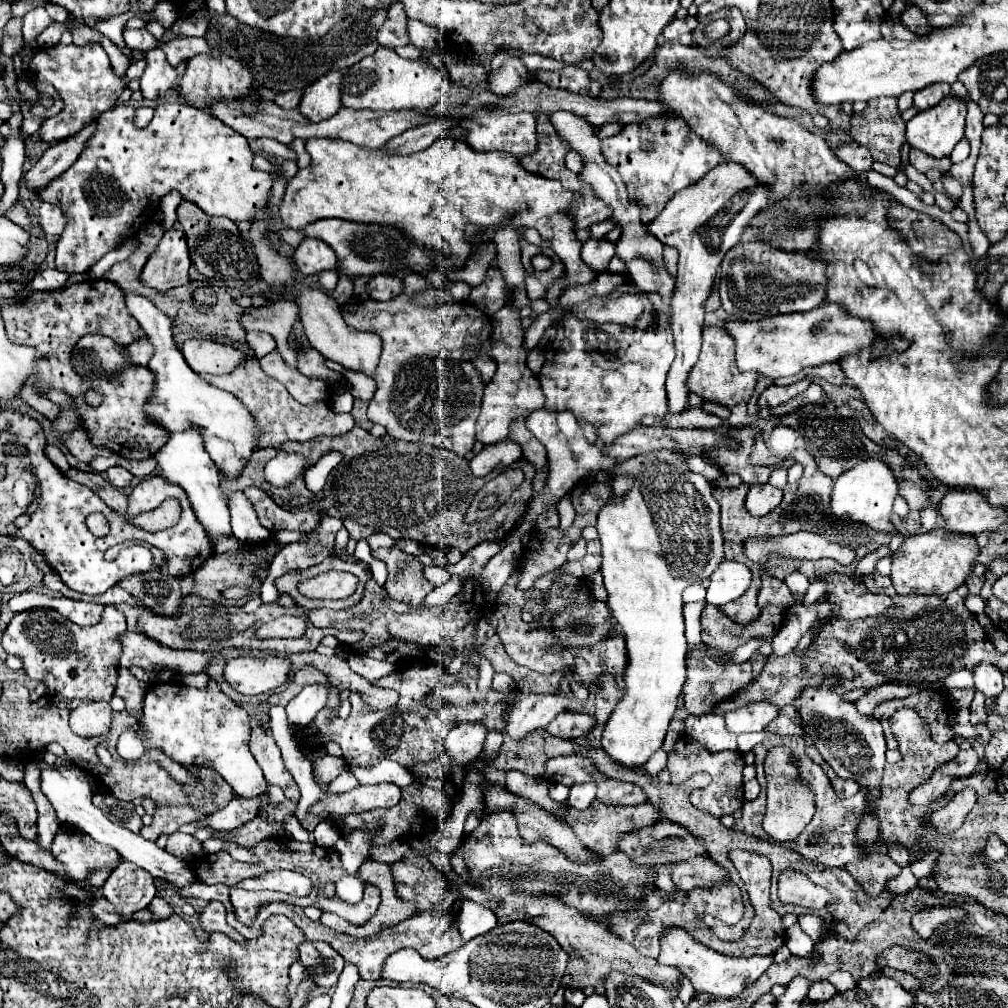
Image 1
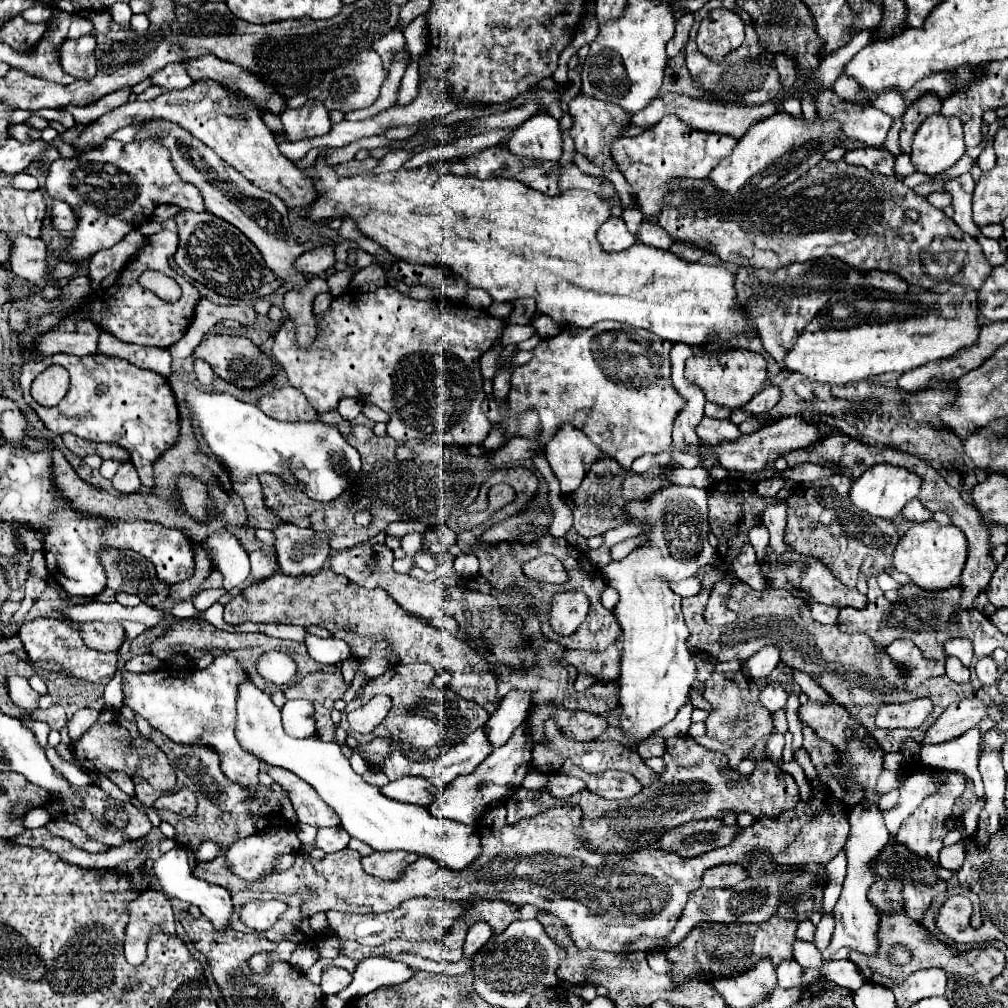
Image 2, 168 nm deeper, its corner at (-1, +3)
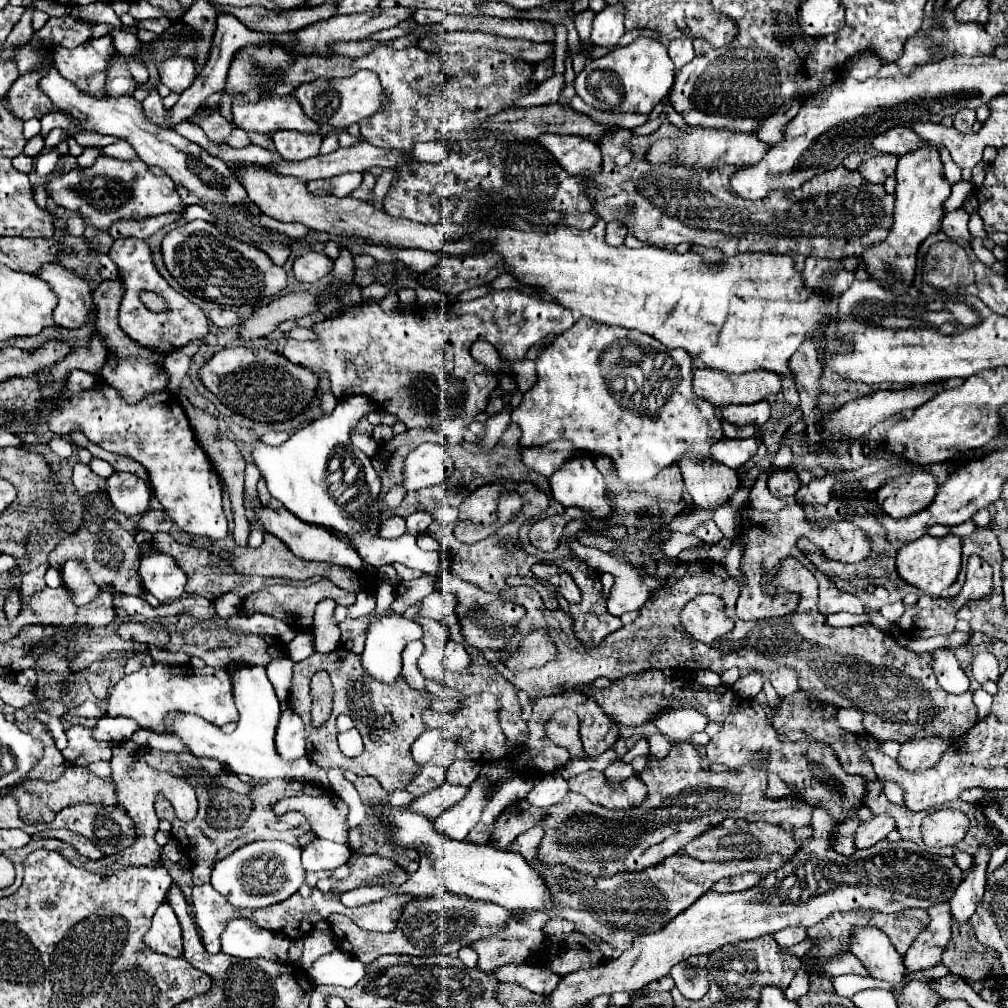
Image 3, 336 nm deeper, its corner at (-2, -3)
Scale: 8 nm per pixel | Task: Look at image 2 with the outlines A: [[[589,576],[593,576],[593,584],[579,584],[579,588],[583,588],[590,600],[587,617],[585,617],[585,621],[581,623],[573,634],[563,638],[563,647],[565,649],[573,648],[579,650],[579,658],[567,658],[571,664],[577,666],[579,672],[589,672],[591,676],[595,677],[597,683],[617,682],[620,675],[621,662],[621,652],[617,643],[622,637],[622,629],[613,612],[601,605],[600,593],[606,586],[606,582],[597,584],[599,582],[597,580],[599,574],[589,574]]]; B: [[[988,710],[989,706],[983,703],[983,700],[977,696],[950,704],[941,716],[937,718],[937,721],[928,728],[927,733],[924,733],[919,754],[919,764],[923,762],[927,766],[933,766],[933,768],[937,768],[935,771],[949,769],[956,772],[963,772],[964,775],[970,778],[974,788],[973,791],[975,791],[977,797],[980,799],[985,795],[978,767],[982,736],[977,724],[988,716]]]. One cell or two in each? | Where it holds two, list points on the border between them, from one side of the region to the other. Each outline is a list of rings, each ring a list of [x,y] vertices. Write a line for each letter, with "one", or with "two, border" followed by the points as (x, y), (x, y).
A: two, border (616, 644), (612, 644), (603, 650), (579, 650)
B: two, border (976, 727), (967, 729), (960, 735), (942, 742), (922, 745)

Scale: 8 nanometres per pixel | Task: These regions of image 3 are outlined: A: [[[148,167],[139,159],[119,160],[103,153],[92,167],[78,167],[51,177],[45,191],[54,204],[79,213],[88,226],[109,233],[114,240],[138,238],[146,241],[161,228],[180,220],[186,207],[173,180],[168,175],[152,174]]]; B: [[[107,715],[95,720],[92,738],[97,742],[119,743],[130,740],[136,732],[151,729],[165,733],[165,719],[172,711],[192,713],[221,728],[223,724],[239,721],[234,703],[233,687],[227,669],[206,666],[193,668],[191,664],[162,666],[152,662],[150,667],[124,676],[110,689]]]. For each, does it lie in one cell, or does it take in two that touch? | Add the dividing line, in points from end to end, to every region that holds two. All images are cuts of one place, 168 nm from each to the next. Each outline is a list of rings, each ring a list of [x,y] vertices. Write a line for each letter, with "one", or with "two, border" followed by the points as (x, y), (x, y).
A: two, border (184, 209), (144, 217), (141, 220), (118, 220), (108, 230), (109, 232)
B: two, border (107, 715), (132, 717), (143, 728)

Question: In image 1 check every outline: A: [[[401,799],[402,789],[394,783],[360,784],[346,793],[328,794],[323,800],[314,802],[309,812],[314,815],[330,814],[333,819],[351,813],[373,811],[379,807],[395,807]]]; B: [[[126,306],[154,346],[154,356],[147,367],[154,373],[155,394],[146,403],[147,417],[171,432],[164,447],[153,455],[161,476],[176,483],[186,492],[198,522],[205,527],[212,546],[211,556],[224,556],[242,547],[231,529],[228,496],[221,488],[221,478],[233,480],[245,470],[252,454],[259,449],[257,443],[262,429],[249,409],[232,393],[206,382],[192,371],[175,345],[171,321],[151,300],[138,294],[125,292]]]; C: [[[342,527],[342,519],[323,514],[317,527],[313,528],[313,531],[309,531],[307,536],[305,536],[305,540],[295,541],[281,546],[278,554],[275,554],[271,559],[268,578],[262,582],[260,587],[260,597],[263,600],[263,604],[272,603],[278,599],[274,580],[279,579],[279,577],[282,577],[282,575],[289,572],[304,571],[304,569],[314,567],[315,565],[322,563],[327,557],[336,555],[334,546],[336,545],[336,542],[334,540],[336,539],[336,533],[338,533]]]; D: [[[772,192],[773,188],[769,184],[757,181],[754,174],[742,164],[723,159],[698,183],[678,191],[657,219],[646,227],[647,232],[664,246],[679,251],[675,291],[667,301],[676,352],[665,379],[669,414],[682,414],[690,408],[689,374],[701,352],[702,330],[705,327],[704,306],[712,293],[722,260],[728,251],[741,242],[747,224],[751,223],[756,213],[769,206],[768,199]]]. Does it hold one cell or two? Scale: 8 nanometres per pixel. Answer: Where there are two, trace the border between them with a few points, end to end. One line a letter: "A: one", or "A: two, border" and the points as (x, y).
A: one
B: two, border (171, 432), (195, 430), (201, 437), (202, 446), (221, 477)
C: one
D: one

